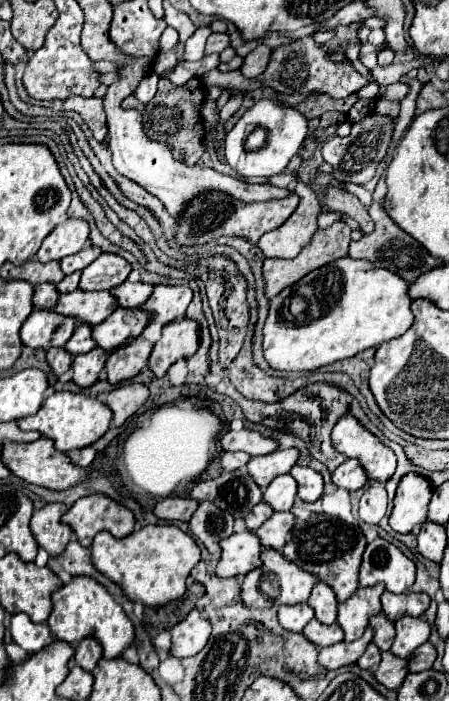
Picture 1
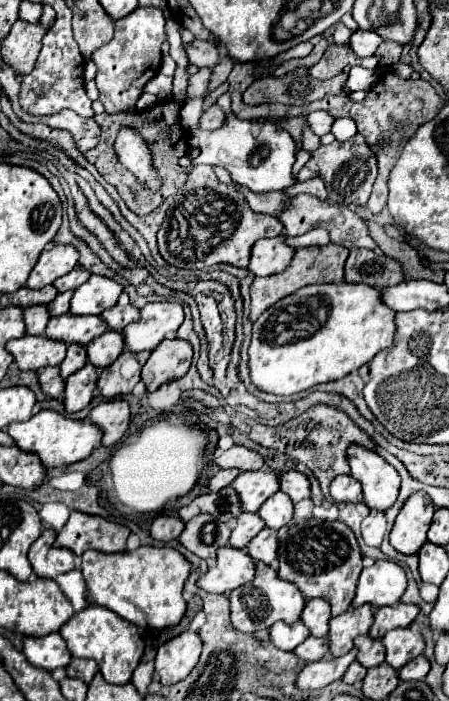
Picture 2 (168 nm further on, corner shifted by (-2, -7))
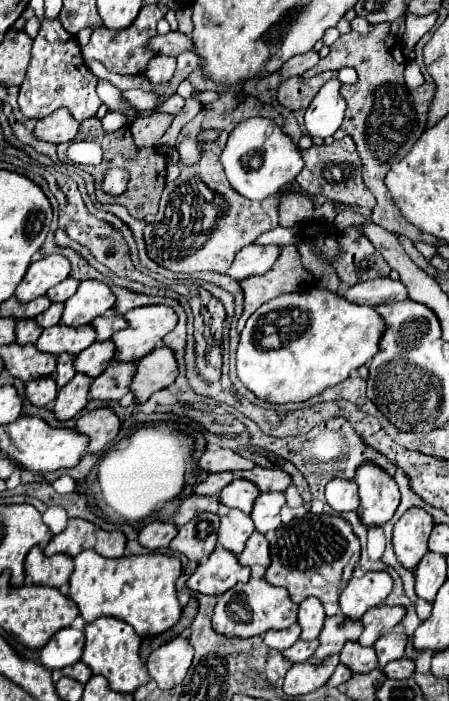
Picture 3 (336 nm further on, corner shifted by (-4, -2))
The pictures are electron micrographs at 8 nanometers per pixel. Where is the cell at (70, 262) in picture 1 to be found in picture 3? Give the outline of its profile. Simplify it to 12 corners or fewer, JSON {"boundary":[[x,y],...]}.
{"boundary":[[68,276],[48,290],[52,302],[64,302],[78,290],[80,280]]}

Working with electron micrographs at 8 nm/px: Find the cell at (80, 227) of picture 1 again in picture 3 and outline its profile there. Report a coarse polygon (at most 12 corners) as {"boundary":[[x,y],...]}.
{"boundary":[[48,254],[30,264],[16,288],[30,302],[70,276],[70,260]]}

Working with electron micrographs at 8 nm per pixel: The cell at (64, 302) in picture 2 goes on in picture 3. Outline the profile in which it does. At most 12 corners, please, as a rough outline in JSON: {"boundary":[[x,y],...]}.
{"boundary":[[50,304],[36,316],[42,328],[60,324],[64,304]]}

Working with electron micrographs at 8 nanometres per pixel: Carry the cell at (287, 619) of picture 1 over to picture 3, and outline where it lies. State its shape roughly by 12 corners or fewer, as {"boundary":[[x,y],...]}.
{"boundary":[[300,624],[284,630],[268,630],[264,642],[286,650],[300,638]]}

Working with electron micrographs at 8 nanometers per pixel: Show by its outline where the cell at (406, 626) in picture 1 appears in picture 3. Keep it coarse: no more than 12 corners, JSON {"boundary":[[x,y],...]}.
{"boundary":[[388,632],[374,644],[380,668],[404,656],[408,636]]}

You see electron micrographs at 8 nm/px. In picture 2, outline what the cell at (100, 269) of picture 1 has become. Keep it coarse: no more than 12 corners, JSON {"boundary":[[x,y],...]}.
{"boundary":[[90,275],[70,301],[72,315],[100,315],[122,287]]}

